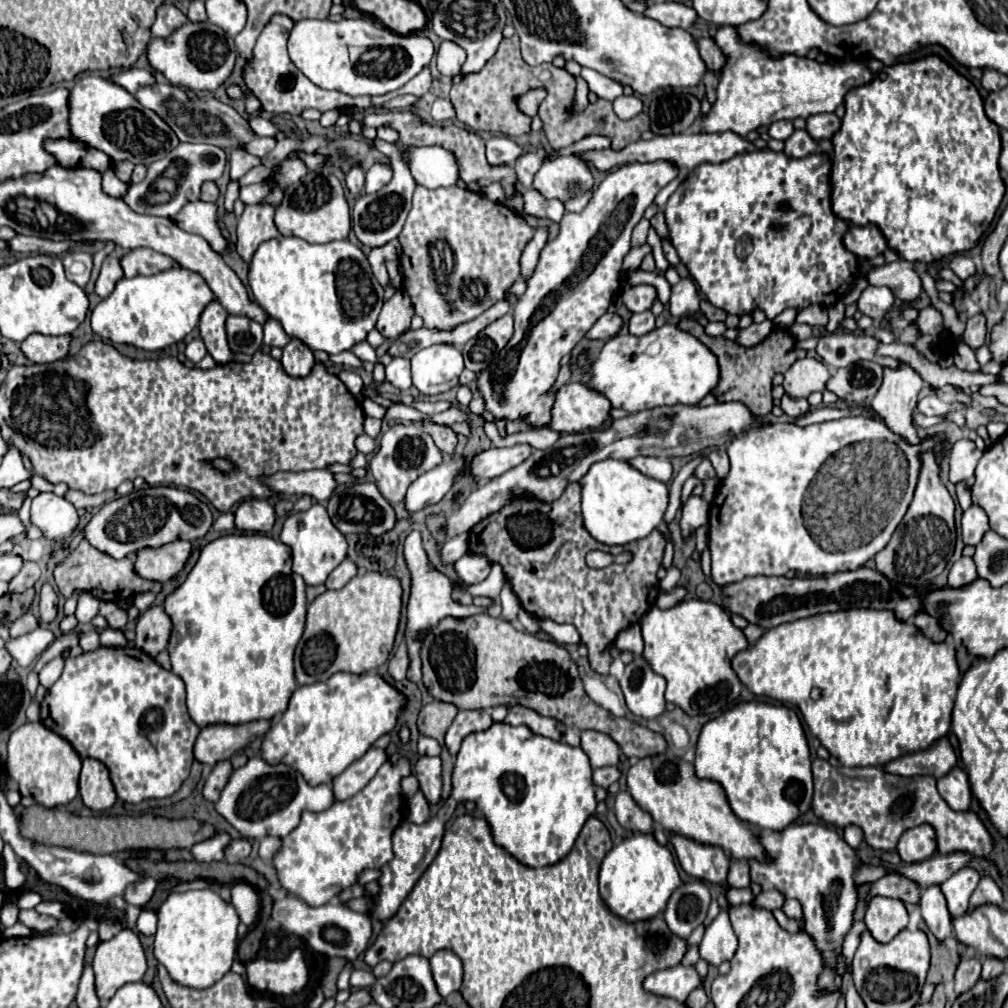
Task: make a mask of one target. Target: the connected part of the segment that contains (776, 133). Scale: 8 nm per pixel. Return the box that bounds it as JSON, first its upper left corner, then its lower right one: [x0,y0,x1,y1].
[768,121,794,139]

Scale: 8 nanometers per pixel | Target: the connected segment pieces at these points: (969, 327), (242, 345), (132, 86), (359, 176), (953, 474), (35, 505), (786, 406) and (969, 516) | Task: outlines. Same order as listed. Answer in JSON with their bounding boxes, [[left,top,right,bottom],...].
[[962,313,986,349],[226,315,262,355],[110,67,154,93],[346,161,364,193],[950,439,982,485],[32,493,78,539],[782,395,810,417],[962,505,988,545]]

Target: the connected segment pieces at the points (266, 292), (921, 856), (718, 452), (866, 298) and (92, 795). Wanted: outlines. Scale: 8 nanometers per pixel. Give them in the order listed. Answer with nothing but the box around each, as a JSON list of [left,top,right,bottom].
[[248,235,384,355],[898,825,936,863],[708,449,728,477],[858,285,894,319],[80,759,116,811]]

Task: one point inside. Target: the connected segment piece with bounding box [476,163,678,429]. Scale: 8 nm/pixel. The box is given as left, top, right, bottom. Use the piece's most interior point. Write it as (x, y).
(578, 274)

